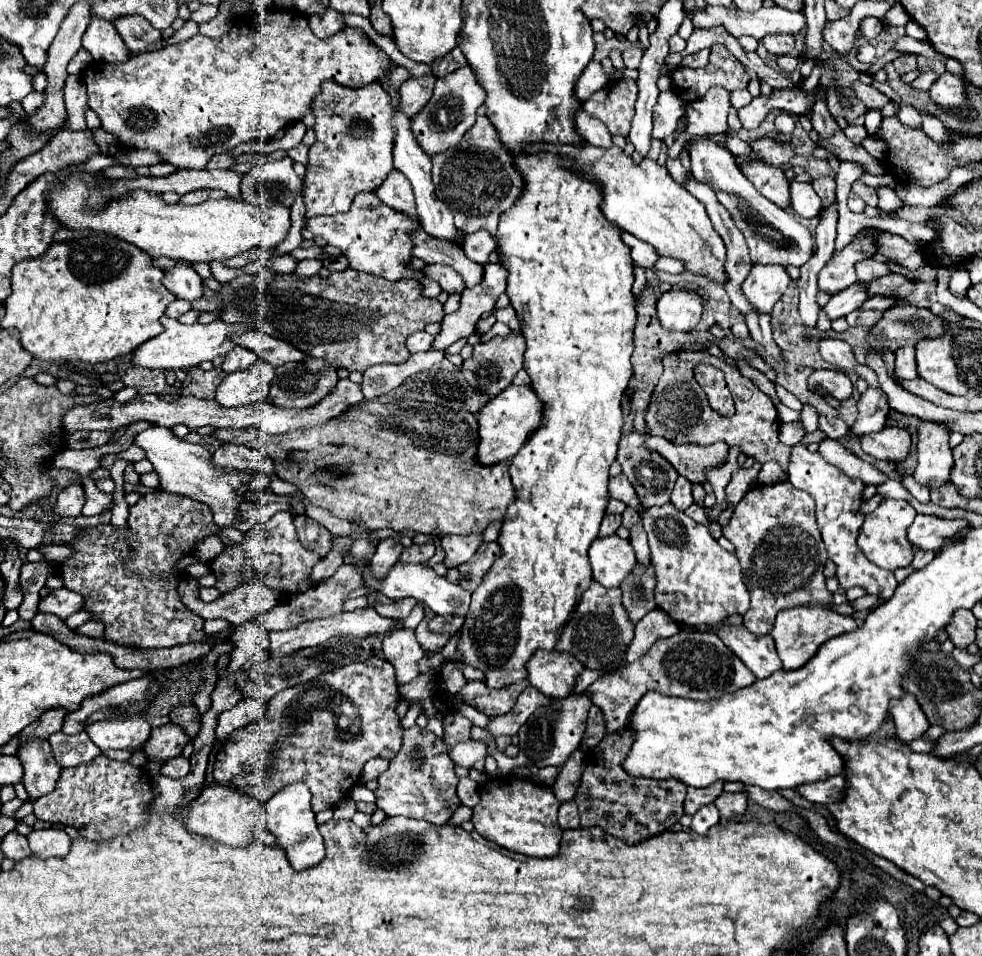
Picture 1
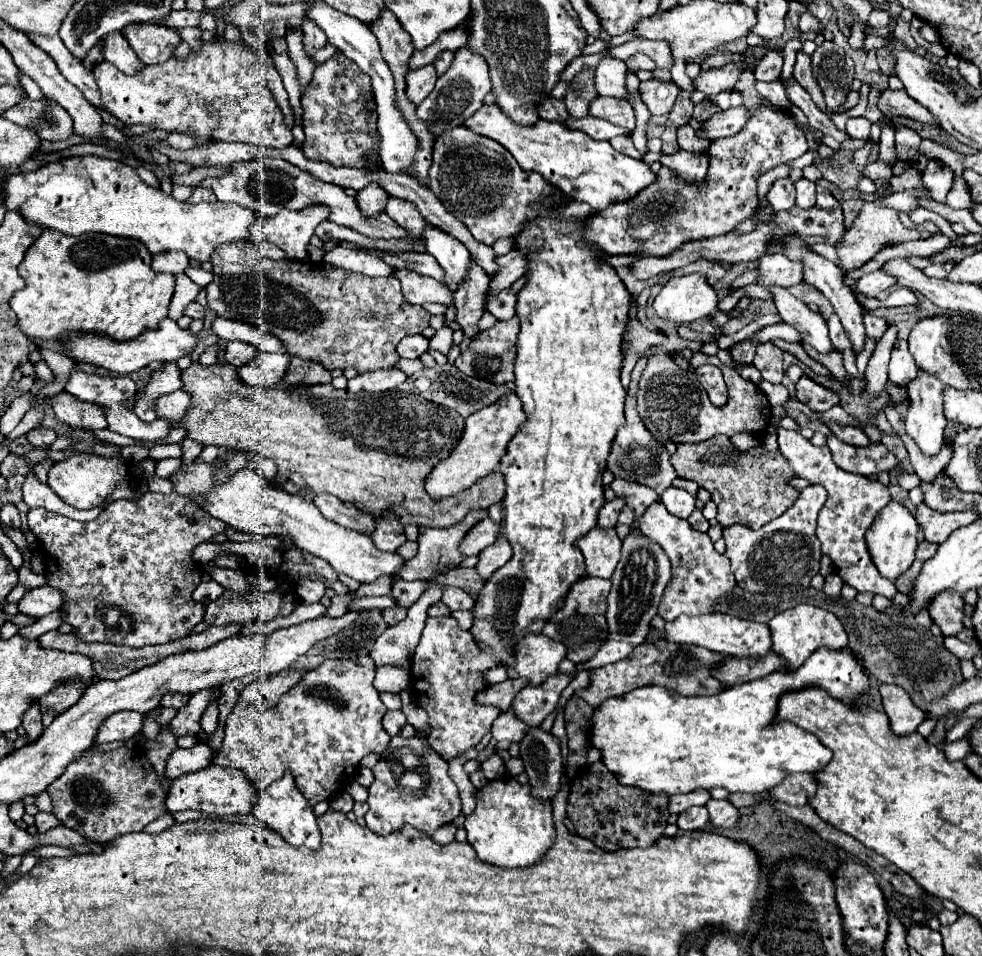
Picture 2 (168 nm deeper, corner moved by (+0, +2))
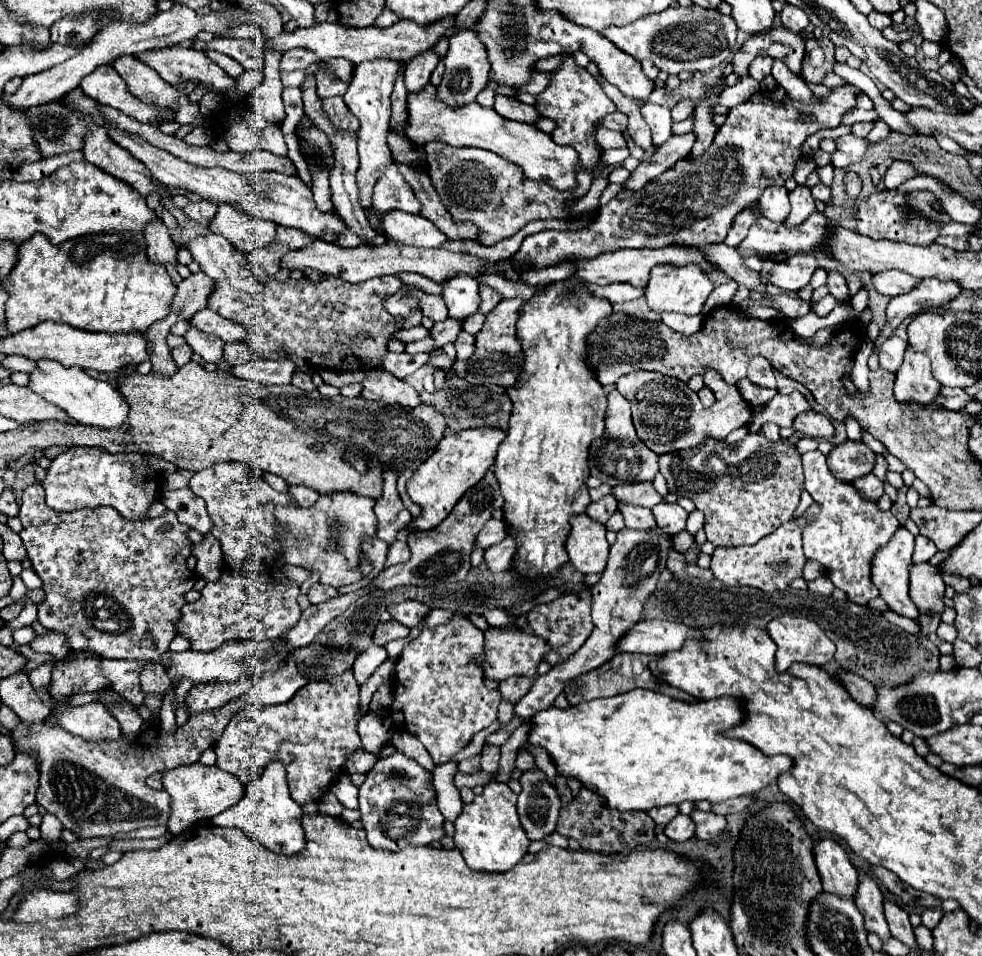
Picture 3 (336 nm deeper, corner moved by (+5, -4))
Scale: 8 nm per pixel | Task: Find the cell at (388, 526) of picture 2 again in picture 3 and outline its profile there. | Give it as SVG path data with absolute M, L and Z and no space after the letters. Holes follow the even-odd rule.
M397 470L383 472L383 494L381 498L377 498L377 504L375 504L375 516L379 520L377 538L389 544L407 526L407 522L411 522L411 514L403 506L397 492L397 478L399 478Z

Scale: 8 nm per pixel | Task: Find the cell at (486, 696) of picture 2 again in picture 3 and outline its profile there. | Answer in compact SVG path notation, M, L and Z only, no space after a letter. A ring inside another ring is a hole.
M507 678L507 680L499 682L501 698L515 704L515 702L519 702L519 698L523 698L529 692L531 684L533 684L533 678Z

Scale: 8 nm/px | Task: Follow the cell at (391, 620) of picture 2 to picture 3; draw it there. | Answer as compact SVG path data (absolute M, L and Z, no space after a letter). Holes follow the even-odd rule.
M389 620L389 622L383 622L383 624L377 624L377 630L373 634L373 644L379 644L379 646L385 646L389 640L395 640L395 638L405 638L409 636L409 628L395 622L395 620Z

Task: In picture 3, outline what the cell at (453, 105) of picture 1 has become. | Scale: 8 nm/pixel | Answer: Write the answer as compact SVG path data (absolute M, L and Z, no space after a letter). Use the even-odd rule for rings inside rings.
M463 30L463 32L455 32L449 38L449 50L443 58L445 64L445 74L443 74L443 82L437 88L439 98L447 104L447 106L463 106L467 102L473 102L475 96L487 86L489 82L489 70L491 64L487 60L487 50L483 46L483 42L477 38L475 30Z

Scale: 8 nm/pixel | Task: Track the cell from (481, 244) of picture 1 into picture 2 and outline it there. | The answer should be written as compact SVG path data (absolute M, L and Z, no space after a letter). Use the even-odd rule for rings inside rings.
M470 258L468 276L464 278L464 284L460 284L460 288L454 292L454 302L458 308L456 322L462 326L468 338L474 338L480 332L478 320L484 314L484 294L488 290L488 282L490 278L486 272L476 264L476 260Z

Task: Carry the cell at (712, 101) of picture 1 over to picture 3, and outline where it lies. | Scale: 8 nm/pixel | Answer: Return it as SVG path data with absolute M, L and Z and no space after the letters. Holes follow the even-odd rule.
M777 28L767 30L767 34L755 34L751 36L733 56L733 72L737 76L745 76L749 70L751 60L758 56L767 55L777 58L789 66L793 72L801 72L801 62L805 56L805 42L799 34L787 30L787 28Z

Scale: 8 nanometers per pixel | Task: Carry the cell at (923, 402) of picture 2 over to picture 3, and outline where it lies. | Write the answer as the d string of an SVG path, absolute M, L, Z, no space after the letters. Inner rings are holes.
M907 348L903 366L897 370L895 380L895 398L899 402L921 402L929 404L937 396L939 382L931 374L931 362L923 352L913 352Z

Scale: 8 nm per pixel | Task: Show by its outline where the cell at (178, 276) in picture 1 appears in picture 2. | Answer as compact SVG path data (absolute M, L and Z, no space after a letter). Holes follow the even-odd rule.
M164 252L156 254L152 260L154 272L164 272L164 274L182 274L190 266L190 260L184 252Z

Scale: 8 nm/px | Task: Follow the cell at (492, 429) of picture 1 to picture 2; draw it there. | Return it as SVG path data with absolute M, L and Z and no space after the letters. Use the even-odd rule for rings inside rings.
M510 392L510 396L504 396L504 400L498 400L498 404L490 404L488 408L482 408L480 412L474 412L472 416L468 416L464 434L458 446L454 448L454 452L428 474L426 492L434 500L444 498L444 496L454 496L470 488L472 484L476 484L480 478L488 476L494 468L498 468L508 442L520 430L524 420L526 416L522 410L522 402L514 392Z

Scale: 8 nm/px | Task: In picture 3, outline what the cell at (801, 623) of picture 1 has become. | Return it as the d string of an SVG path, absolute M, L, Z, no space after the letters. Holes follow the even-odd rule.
M779 616L767 624L767 632L777 644L777 670L785 672L793 662L825 666L833 654L835 644L825 632L807 618Z

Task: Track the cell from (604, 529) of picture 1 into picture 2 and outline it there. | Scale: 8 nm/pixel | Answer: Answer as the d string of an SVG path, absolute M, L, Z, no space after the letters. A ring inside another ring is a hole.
M620 498L606 502L598 514L598 526L600 528L614 528L618 524L618 514L620 514L622 506L624 506L624 500L620 500Z

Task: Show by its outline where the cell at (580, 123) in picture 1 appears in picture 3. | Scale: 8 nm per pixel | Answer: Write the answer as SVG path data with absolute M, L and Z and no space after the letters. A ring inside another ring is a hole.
M495 96L493 108L495 108L495 112L499 112L499 116L503 116L507 120L519 120L519 122L533 124L539 118L539 112L533 106L521 104L509 96Z

